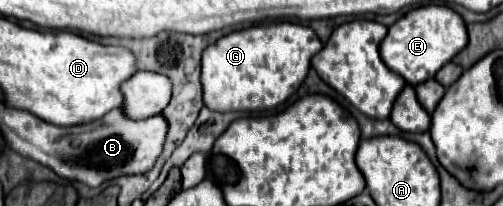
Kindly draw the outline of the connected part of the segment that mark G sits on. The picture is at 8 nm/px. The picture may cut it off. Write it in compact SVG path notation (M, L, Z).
M298 23L254 25L220 37L202 55L204 103L212 111L264 111L284 103L306 79L310 59L322 49L318 35Z

